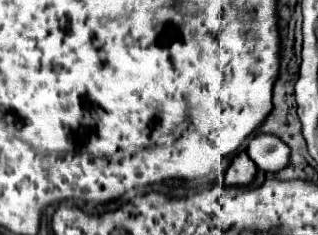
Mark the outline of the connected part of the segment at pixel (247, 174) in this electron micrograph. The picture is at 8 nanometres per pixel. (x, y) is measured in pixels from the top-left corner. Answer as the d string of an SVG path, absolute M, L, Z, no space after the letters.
M240 153L234 157L232 165L228 167L224 183L230 187L244 187L254 181L254 175L256 175L256 165L246 153Z

